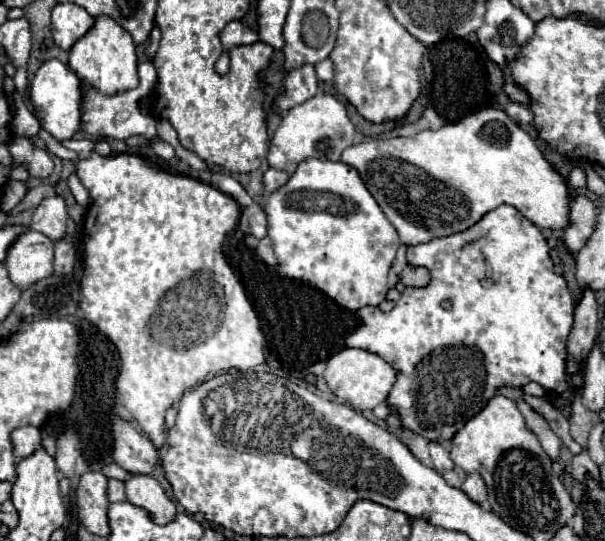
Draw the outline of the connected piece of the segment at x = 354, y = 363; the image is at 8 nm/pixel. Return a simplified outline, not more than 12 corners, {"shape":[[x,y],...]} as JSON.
{"shape":[[363,349],[327,361],[327,387],[359,411],[387,399],[397,373]]}

